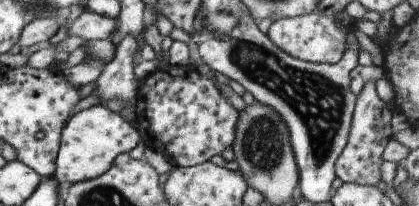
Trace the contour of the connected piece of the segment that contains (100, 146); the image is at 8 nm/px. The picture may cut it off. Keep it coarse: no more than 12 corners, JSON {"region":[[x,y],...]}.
{"region":[[105,105],[65,123],[54,177],[104,175],[140,145],[138,130]]}

